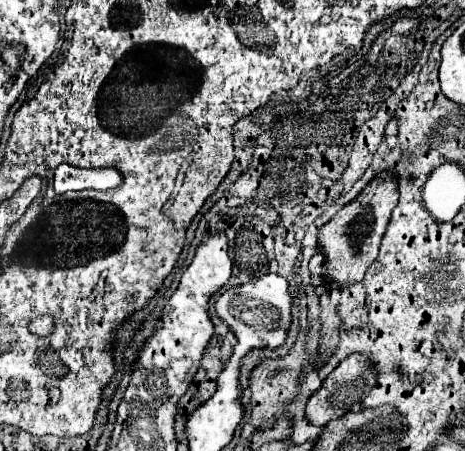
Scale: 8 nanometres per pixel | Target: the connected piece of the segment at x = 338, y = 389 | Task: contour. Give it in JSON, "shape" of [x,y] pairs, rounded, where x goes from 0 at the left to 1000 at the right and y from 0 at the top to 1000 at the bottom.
{"shape":[[[753,787],[748,796],[740,796],[740,800],[697,840],[688,867],[680,867],[680,871],[662,885],[654,925],[662,929],[662,938],[684,942],[684,947],[697,947],[705,933],[744,920],[761,898],[770,898],[770,894],[796,871],[796,863],[804,858],[804,849],[809,849],[809,836],[804,836],[804,823],[800,823],[796,805],[778,800],[774,787]]]}

